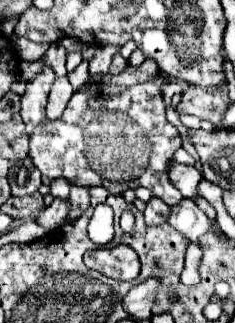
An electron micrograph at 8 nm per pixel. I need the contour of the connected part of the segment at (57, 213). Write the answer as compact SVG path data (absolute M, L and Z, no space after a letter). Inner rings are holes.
M55 199L53 205L45 207L39 217L37 217L37 223L51 231L51 229L57 229L59 225L63 225L63 221L67 219L67 213L69 213L69 201L63 201L63 199Z

